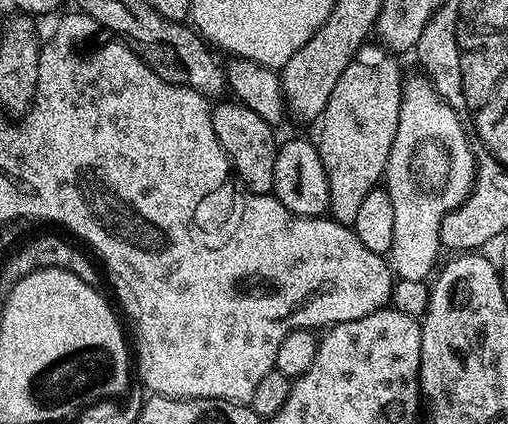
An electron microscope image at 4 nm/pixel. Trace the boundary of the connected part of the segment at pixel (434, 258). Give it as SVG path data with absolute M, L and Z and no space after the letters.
M418 75L411 76L408 80L404 79L401 84L399 117L395 119L395 132L391 135L385 187L389 194L389 202L393 202L393 222L391 223L393 242L389 253L392 273L401 280L426 281L440 263L441 222L451 211L461 207L467 201L475 186L477 152L471 149L472 141L469 139L468 129L465 124L465 129L463 129L463 124L459 121L458 114L455 113L456 109L440 96L434 83L426 75Z

